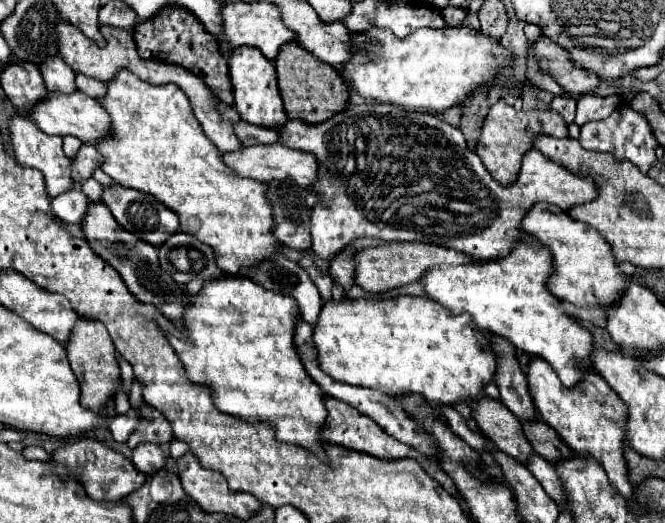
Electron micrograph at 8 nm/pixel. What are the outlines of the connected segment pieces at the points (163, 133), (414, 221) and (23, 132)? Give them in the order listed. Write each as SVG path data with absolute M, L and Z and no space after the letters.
M119 70L119 74L111 82L107 82L107 96L99 102L113 118L111 138L105 138L97 144L97 150L105 158L101 164L101 170L105 174L109 174L125 188L155 196L169 210L177 212L181 220L181 232L189 232L199 242L211 246L217 258L217 266L225 274L235 276L239 274L239 268L255 268L279 254L279 240L273 236L273 208L265 196L267 186L235 174L223 162L223 154L205 136L191 110L191 102L187 102L187 96L179 86L151 86L139 80L129 70Z
M361 104L335 114L331 120L311 126L301 120L289 120L279 130L279 140L285 146L311 152L319 160L319 178L313 186L319 204L311 210L313 252L321 260L331 260L349 242L361 238L381 240L423 240L443 248L465 252L479 260L505 258L507 250L521 240L519 218L535 206L535 202L555 204L561 210L591 202L597 198L597 186L591 176L575 174L565 166L557 166L541 150L529 150L521 164L521 174L515 184L501 186L491 178L481 158L471 152L459 128L445 120L417 110L405 110L387 104Z
M15 116L11 120L11 144L15 150L15 158L23 166L31 166L43 172L45 182L47 182L47 192L51 198L67 192L73 188L73 178L71 178L71 160L63 154L61 148L61 136L49 136L43 134L31 120L23 116Z

